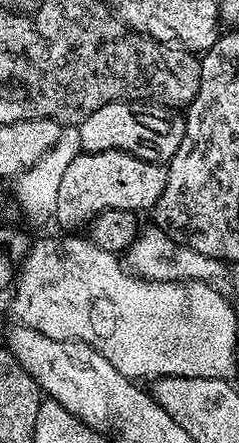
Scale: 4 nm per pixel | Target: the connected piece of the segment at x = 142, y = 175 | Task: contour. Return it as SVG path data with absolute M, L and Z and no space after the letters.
M83 151L73 162L65 168L61 177L61 186L57 192L57 209L55 210L54 222L60 223L62 230L67 233L75 233L86 228L96 215L109 209L125 209L136 213L154 208L155 202L161 197L161 189L165 189L166 166L153 161L141 161L141 157L133 157L124 151L102 151L101 153L89 153Z

